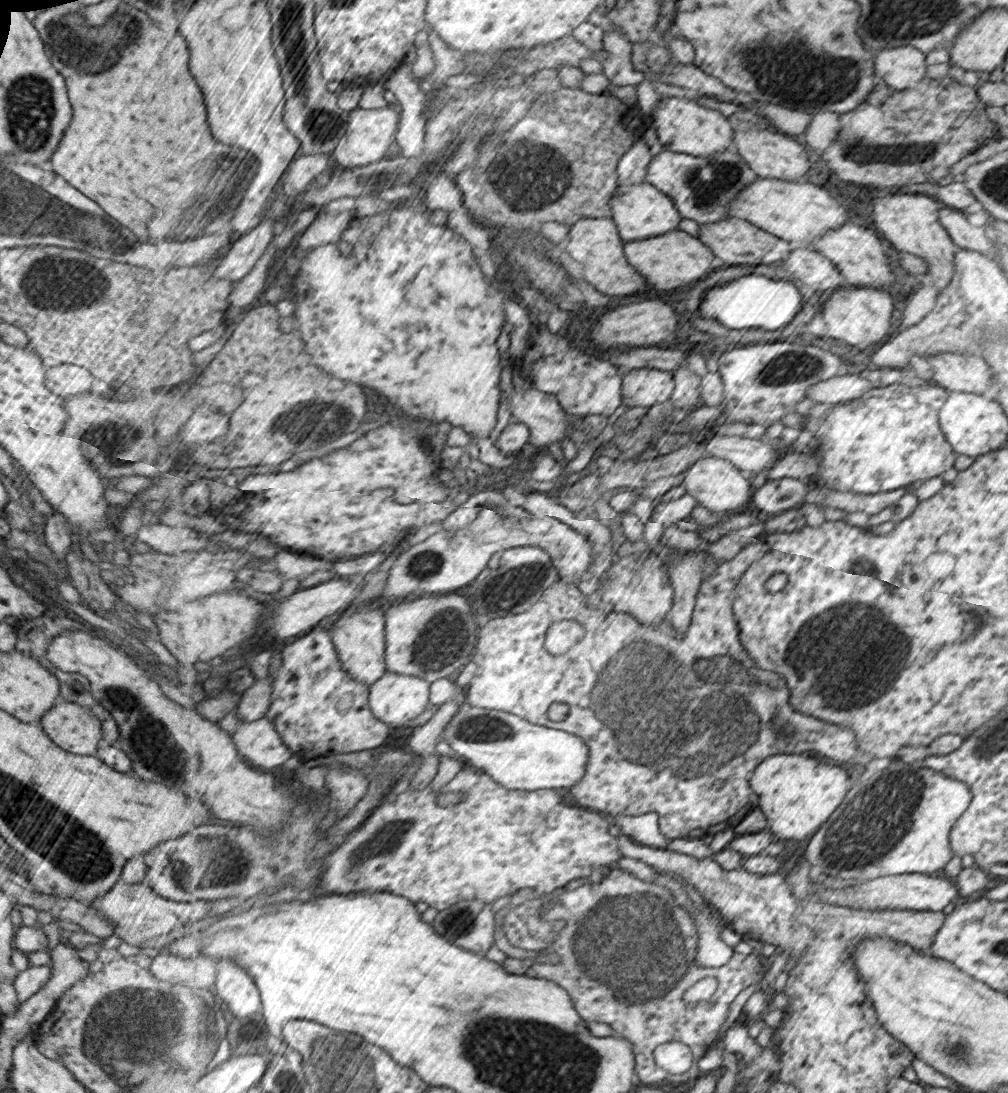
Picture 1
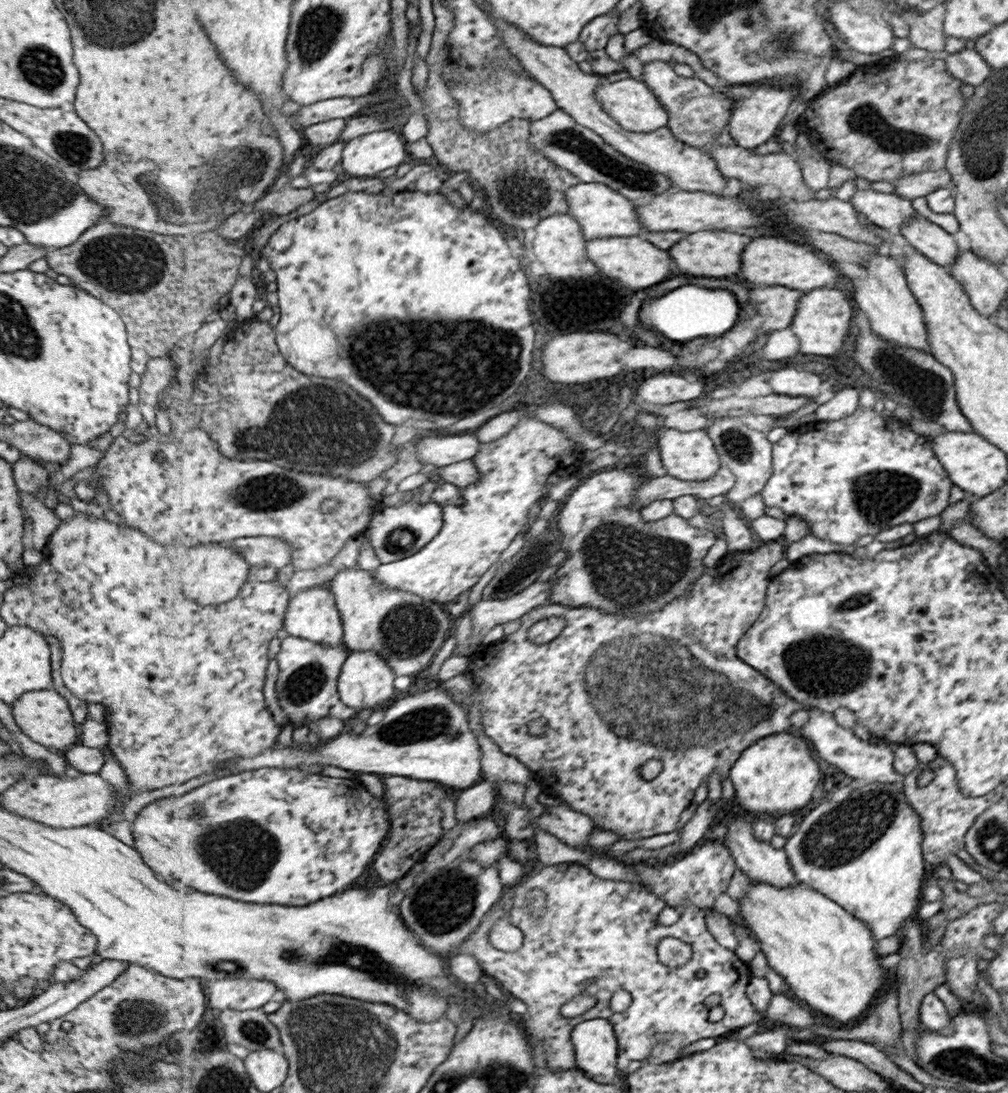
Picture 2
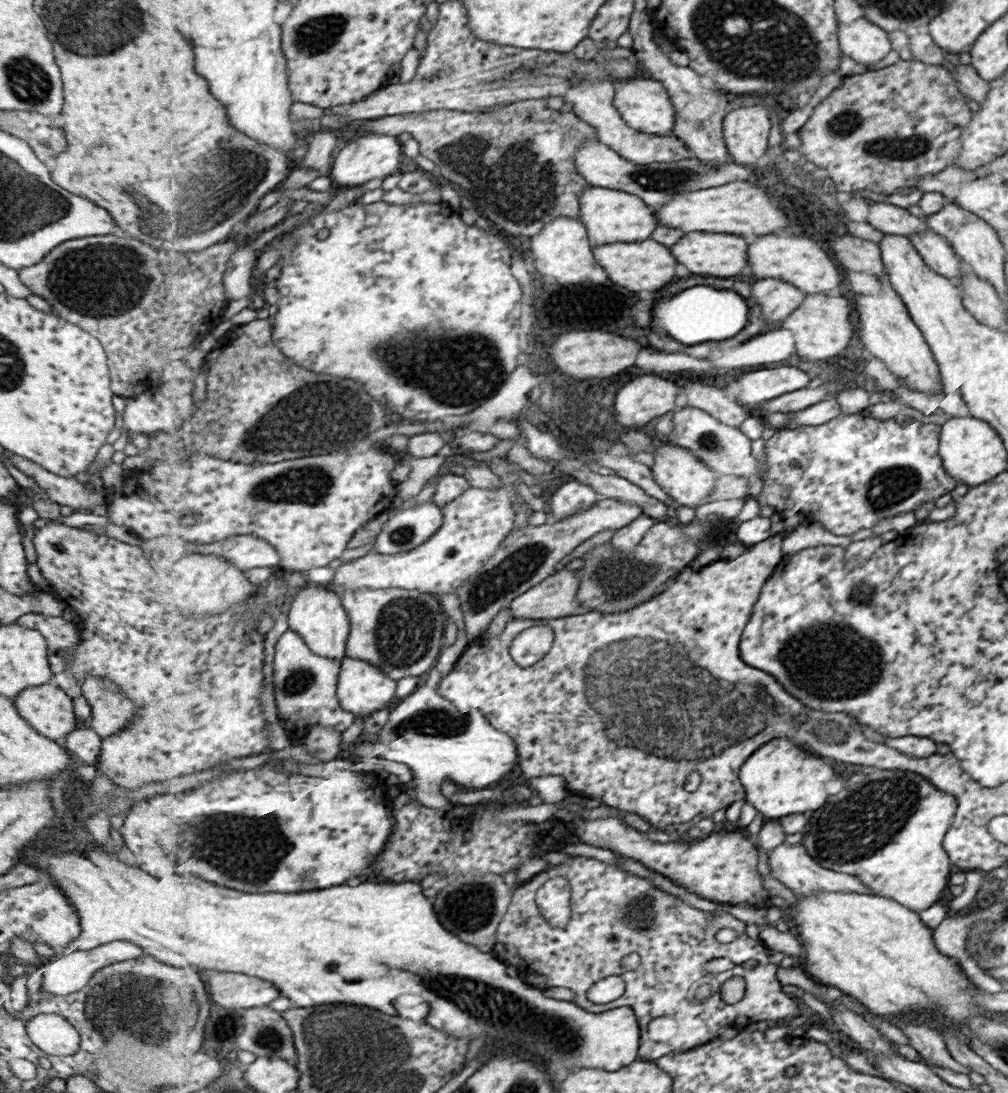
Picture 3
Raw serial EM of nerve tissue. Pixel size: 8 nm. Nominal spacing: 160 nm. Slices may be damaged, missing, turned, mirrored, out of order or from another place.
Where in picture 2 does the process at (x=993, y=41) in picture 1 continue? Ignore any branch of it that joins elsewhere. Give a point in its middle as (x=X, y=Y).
(x=985, y=3)

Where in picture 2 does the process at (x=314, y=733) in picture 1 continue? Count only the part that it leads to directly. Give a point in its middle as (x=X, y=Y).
(x=308, y=673)

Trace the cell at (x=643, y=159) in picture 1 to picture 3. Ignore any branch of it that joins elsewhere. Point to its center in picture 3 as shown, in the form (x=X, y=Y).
(x=594, y=101)

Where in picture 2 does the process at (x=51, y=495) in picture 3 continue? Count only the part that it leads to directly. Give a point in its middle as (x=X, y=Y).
(x=37, y=442)

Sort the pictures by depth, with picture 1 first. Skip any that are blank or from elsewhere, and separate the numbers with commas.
1, 3, 2

